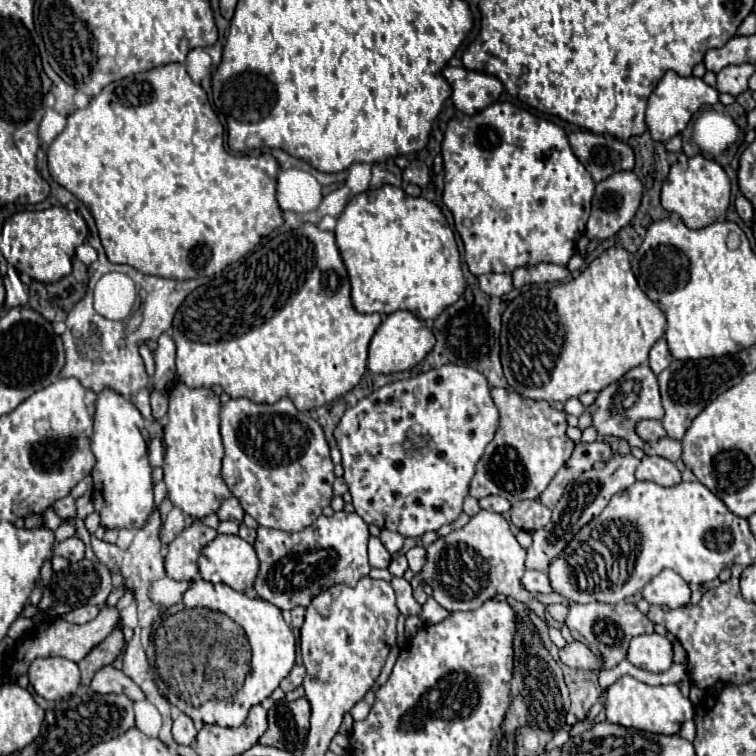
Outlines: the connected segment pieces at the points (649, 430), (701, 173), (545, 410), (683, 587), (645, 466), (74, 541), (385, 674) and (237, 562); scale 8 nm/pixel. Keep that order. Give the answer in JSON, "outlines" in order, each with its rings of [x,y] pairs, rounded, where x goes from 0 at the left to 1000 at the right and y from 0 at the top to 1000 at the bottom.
{"outlines":[[[[848,554],[843,562],[840,562],[840,573],[851,581],[851,583],[866,583],[866,581],[874,581],[880,578],[880,567],[874,562],[874,557],[866,557],[866,554]]],[[[930,205],[914,208],[906,221],[901,216],[893,216],[874,250],[874,271],[888,282],[901,284],[903,295],[911,303],[927,303],[956,290],[964,276],[964,269],[967,269],[967,250],[962,229],[951,216]]],[[[652,512],[649,525],[660,541],[660,565],[631,612],[620,655],[628,660],[644,655],[663,655],[673,663],[710,660],[758,599],[761,586],[747,575],[750,546],[731,541],[724,530],[697,528],[684,517]]],[[[877,753],[851,776],[851,790],[861,800],[882,800],[885,806],[898,806],[911,800],[914,779],[893,755]]],[[[853,602],[843,618],[840,631],[845,636],[864,636],[869,642],[888,644],[888,642],[896,642],[901,636],[901,623],[885,607],[877,607],[869,602],[866,604]]],[[[94,710],[94,713],[86,713],[81,718],[73,718],[70,731],[81,734],[81,737],[86,737],[91,742],[107,742],[112,737],[112,721],[110,721],[107,713]]],[[[522,853],[517,857],[516,864],[512,869],[511,877],[509,877],[501,896],[499,897],[499,899],[491,909],[491,911],[495,915],[497,915],[503,907],[505,907],[507,905],[511,903],[511,901],[515,897],[515,893],[517,892],[517,888],[525,874],[525,869],[528,868],[529,861],[530,861],[530,857],[525,853]]],[[[287,708],[263,737],[263,758],[271,769],[298,771],[311,782],[337,774],[343,739],[335,721],[313,708]]]]}

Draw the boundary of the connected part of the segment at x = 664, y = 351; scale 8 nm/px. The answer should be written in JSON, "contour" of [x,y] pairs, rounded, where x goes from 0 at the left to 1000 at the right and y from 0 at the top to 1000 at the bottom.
{"contour":[[[874,446],[866,456],[864,456],[864,462],[861,462],[861,467],[858,467],[858,485],[864,488],[864,493],[874,493],[885,480],[888,480],[888,467],[885,467],[885,462],[882,462],[882,454],[880,454],[880,448]]]}

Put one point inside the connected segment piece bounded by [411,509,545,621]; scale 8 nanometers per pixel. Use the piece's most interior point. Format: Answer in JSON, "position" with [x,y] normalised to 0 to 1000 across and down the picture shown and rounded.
{"position":[620,749]}

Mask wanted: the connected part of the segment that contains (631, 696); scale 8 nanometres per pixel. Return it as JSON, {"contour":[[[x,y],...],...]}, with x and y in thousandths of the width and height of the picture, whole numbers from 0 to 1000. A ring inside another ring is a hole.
{"contour":[[[832,893],[819,896],[806,911],[803,911],[803,927],[800,927],[803,951],[808,956],[837,962],[858,970],[874,970],[874,972],[896,972],[901,959],[911,951],[917,951],[917,930],[901,919],[896,906],[853,906]]]}

